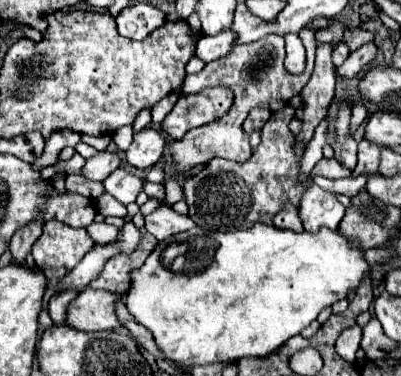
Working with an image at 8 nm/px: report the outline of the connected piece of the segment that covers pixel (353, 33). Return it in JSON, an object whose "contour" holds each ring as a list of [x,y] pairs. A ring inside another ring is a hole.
{"contour":[[[348,27],[346,29],[346,35],[344,35],[344,41],[348,43],[350,51],[356,51],[360,45],[372,41],[372,33],[370,31],[364,31],[364,29],[358,29],[358,27]]]}

